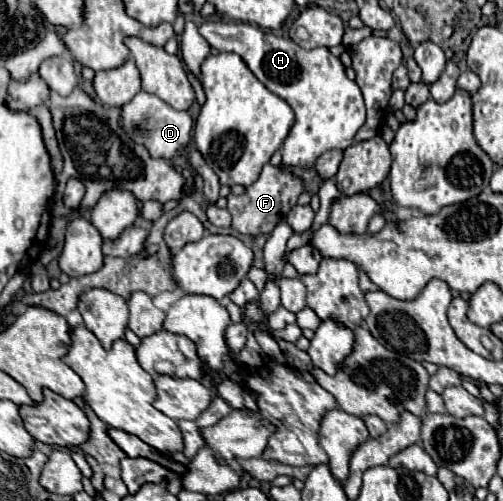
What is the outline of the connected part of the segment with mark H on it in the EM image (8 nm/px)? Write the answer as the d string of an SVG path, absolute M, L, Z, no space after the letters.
M209 20L199 26L199 34L209 42L209 46L217 48L219 52L235 52L243 58L247 68L257 76L257 80L267 86L273 94L283 98L295 112L295 122L283 140L281 154L283 154L283 164L285 166L303 166L303 168L313 168L315 158L327 150L333 148L347 148L353 144L353 136L357 130L365 124L365 104L363 104L363 94L361 88L357 86L355 80L349 80L345 74L345 68L339 58L335 58L327 48L311 48L305 50L299 44L295 44L291 38L275 36L271 32L265 32L259 26L253 24L241 24L241 22L219 22L219 20Z

